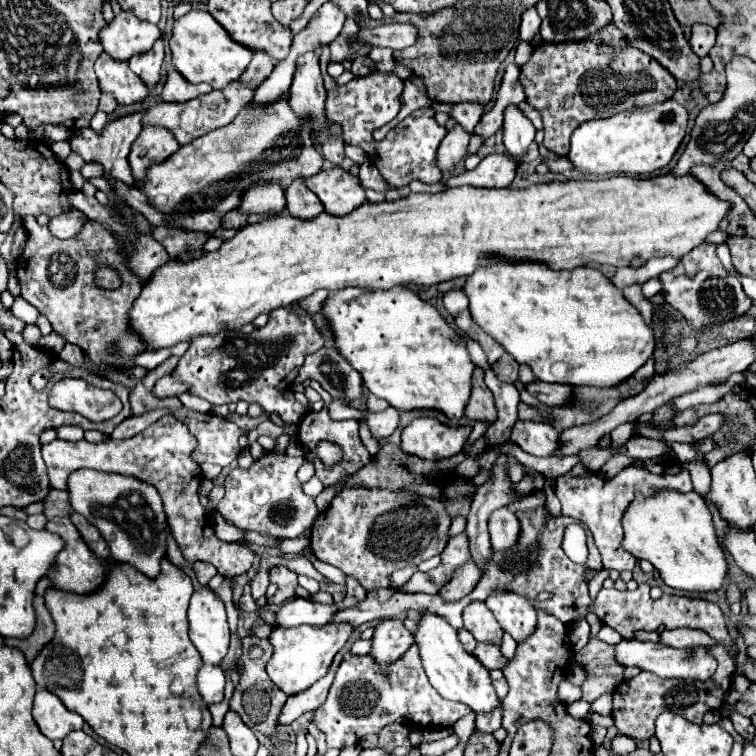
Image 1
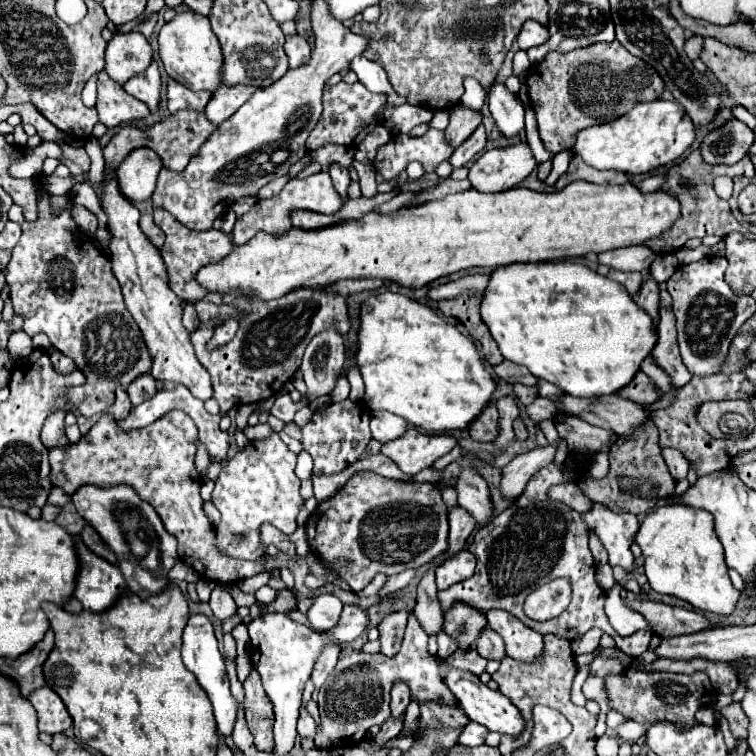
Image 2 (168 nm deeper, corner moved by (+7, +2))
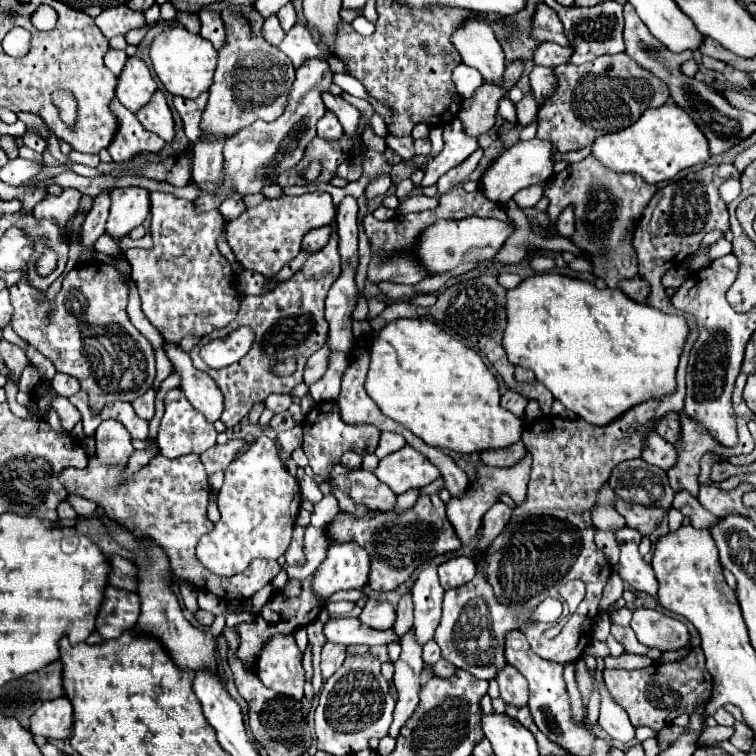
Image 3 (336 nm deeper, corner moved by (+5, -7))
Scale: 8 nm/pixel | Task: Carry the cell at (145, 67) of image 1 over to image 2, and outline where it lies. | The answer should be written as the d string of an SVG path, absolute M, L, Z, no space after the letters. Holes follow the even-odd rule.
M152 60L152 64L144 72L132 76L124 84L124 90L134 98L142 100L150 110L156 110L160 100L160 72L156 60Z

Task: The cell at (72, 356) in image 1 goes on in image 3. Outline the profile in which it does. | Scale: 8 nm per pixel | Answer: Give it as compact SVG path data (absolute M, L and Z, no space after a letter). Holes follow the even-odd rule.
M56 373L50 383L58 395L67 398L74 395L76 391L80 391L78 379L74 379L70 375L64 375L64 373Z

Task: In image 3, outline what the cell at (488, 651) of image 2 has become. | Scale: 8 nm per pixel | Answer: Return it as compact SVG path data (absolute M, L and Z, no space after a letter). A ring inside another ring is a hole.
M508 665L502 675L498 675L498 685L500 685L500 697L506 705L514 707L524 707L528 705L528 683L526 679L512 667Z

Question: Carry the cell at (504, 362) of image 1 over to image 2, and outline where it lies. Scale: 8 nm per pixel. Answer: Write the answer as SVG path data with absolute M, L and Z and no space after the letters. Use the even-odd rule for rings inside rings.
M504 360L504 362L496 364L496 366L494 366L494 372L496 372L502 380L506 380L506 382L510 382L510 384L516 384L516 382L522 382L522 384L528 384L528 386L534 386L534 384L536 384L536 378L528 372L528 368L518 366L518 364L510 362L510 360Z

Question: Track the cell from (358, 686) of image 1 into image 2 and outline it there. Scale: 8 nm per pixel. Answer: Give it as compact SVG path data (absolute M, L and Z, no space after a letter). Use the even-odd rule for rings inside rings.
M410 614L408 618L408 634L404 634L404 642L400 652L394 658L384 654L364 654L360 650L344 648L340 652L338 664L334 672L328 676L328 682L318 692L318 708L320 708L320 728L314 736L316 748L336 748L336 746L356 746L370 726L382 726L390 718L390 690L394 680L404 680L410 688L410 696L418 704L436 702L440 706L456 708L458 702L452 698L450 690L444 686L434 656L428 652L428 634L420 626L420 622Z

